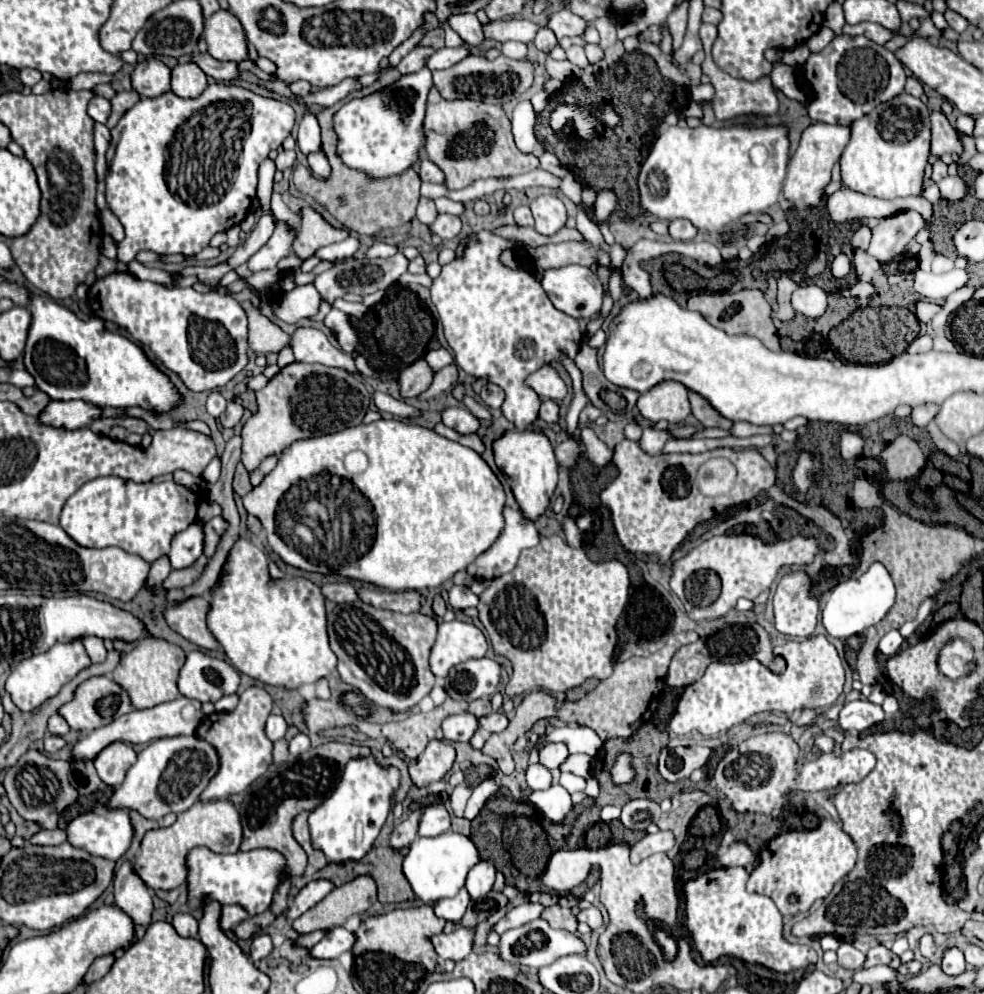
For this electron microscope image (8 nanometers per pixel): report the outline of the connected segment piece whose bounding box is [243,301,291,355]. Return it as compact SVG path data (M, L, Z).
M251 301L243 303L249 315L249 349L255 353L279 353L283 347L291 345L291 337L277 325L273 325L267 317L259 313Z

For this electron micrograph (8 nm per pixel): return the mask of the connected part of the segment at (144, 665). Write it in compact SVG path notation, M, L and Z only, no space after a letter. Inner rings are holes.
M149 635L139 639L137 645L121 659L121 663L113 671L113 679L129 693L135 709L149 709L179 697L177 677L183 663L185 663L185 651L179 645L163 637Z

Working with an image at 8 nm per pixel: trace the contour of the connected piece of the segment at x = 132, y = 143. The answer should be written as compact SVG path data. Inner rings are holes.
M213 83L209 85L197 99L181 99L177 97L173 91L163 93L155 99L149 97L141 97L121 119L119 123L111 129L111 137L113 141L117 141L115 145L115 153L111 159L107 159L107 173L105 173L105 199L107 199L107 207L117 215L117 219L121 221L121 225L125 227L125 239L119 243L117 249L117 259L123 263L131 263L137 255L137 251L147 249L153 253L183 253L183 255L193 255L203 251L211 237L215 233L227 231L233 225L241 223L245 219L245 215L251 209L251 203L255 199L255 187L257 187L257 167L259 163L269 155L271 149L281 147L281 143L285 141L287 135L291 135L295 123L295 111L289 103L285 101L277 101L277 99L269 99L269 97L261 97L255 95L239 85L221 85L221 83Z

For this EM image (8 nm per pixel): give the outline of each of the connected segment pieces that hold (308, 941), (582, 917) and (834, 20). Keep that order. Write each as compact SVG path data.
M319 930L310 934L300 935L295 943L302 947L311 948L325 936L327 931L328 930Z
M594 906L580 911L576 919L578 922L586 923L591 929L597 929L603 925L601 912Z
M833 1L827 11L825 11L825 21L823 21L825 27L833 29L835 35L841 35L843 33L843 27L845 27L845 17L843 17L843 7L841 3Z

